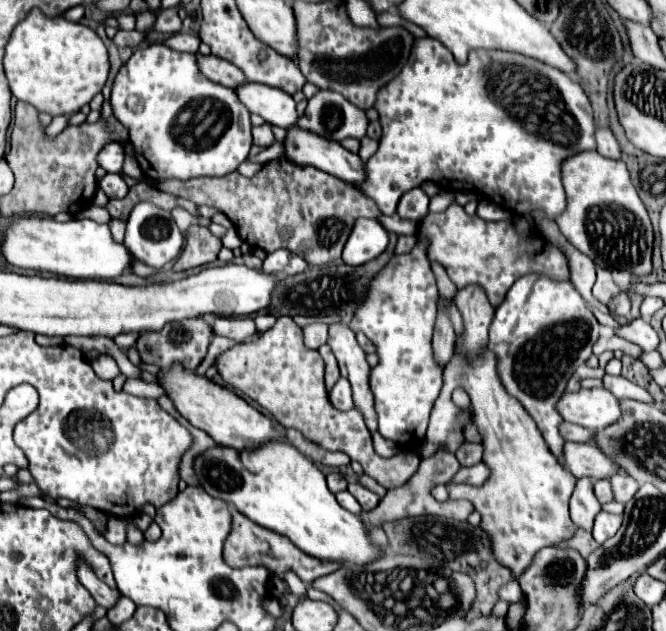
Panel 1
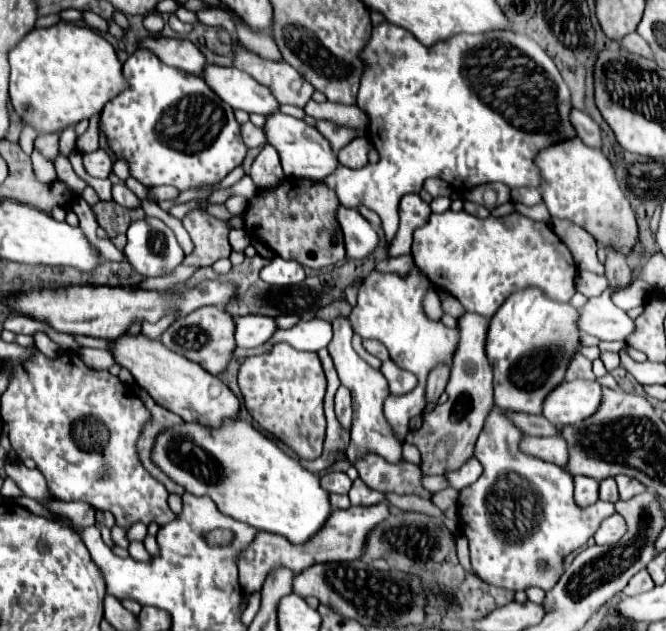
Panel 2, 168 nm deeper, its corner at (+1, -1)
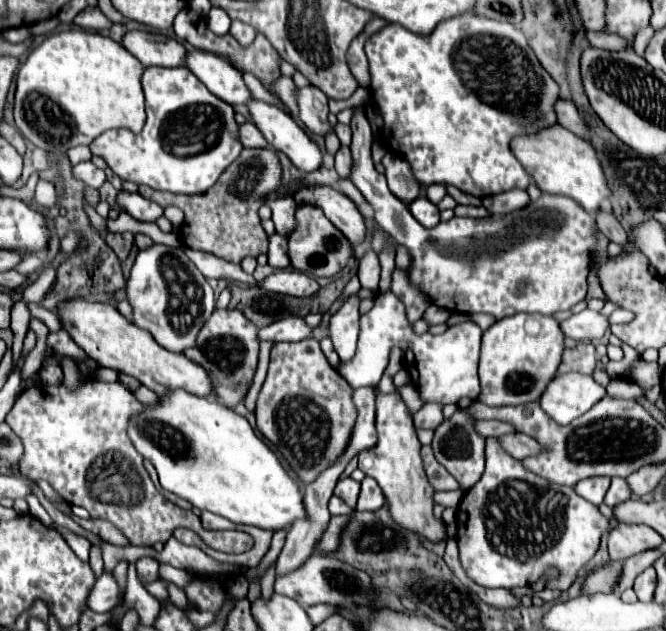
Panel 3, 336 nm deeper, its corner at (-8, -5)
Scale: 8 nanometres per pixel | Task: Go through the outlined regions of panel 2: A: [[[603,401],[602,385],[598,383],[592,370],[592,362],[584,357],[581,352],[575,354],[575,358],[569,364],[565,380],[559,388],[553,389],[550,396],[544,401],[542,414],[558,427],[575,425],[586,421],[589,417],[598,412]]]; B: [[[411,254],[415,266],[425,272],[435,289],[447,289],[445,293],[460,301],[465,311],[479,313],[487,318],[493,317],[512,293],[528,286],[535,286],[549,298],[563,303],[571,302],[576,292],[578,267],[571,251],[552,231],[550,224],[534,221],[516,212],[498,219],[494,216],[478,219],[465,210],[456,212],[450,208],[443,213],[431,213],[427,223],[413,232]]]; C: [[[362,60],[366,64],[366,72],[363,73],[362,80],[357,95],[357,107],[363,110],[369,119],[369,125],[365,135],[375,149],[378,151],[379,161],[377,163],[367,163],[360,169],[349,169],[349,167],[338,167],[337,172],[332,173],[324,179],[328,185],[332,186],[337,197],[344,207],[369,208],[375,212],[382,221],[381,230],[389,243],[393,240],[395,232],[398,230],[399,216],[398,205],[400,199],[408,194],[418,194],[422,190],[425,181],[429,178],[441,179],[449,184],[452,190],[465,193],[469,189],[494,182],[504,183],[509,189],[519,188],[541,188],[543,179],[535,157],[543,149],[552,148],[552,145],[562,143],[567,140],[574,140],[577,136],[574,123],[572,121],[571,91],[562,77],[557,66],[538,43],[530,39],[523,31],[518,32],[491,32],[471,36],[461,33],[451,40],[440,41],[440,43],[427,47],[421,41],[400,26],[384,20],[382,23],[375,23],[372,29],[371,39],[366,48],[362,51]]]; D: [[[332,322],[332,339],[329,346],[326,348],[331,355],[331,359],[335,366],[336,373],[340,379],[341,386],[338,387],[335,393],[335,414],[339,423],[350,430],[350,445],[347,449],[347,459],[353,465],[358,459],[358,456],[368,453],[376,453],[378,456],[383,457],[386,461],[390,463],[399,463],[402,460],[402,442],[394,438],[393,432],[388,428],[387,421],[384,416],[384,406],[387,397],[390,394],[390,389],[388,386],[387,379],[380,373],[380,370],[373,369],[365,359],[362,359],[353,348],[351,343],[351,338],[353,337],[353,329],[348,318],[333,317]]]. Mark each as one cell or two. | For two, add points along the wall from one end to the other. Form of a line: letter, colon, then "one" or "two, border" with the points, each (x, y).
A: two, border (596, 379), (580, 379), (564, 381)
B: one
C: one
D: two, border (341, 385), (349, 391), (351, 396), (350, 429)

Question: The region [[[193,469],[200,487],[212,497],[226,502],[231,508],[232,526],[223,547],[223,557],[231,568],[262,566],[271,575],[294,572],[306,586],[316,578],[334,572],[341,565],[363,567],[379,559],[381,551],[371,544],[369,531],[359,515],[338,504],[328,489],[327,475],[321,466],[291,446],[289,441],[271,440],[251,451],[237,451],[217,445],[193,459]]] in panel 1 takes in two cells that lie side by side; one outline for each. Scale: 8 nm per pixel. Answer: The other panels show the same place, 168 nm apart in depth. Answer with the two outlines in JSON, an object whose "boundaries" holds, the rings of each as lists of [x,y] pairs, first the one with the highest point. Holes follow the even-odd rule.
{"boundaries":[[[[271,440],[251,451],[237,451],[226,445],[217,445],[193,459],[193,469],[200,487],[212,497],[226,502],[258,526],[277,532],[290,539],[302,552],[319,560],[329,560],[345,566],[363,567],[379,559],[381,551],[371,544],[369,531],[359,515],[352,514],[338,504],[335,494],[328,489],[327,475],[321,466],[291,446],[289,441]]],[[[231,508],[232,526],[223,547],[223,557],[231,568],[245,568],[262,566],[268,569],[271,575],[283,575],[286,572],[294,572],[306,586],[310,586],[316,578],[328,575],[340,568],[339,563],[331,563],[329,560],[319,560],[302,552],[294,543],[277,532],[258,526],[240,514],[238,510]]]]}

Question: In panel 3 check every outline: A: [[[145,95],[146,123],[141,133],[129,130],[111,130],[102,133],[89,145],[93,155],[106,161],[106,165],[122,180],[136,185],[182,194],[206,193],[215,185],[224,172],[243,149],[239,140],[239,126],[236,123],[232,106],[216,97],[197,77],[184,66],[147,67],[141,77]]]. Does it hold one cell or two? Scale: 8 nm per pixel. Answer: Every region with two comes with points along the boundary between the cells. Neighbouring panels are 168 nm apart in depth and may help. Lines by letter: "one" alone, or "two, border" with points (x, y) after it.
A: one

